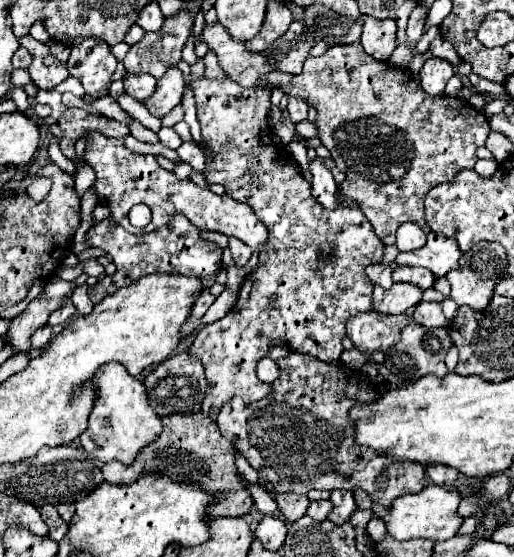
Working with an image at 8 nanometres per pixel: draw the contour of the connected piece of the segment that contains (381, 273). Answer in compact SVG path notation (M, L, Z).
M374 264L374 266L368 266L366 268L366 276L372 284L378 284L382 286L384 290L388 290L394 282L392 282L392 270L390 266L384 266L384 264Z

